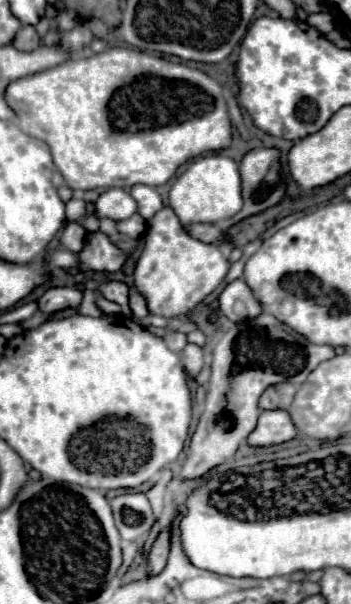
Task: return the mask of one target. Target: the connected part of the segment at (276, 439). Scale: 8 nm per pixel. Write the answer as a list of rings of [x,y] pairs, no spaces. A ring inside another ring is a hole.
[[[265,410],[259,416],[257,428],[249,434],[249,444],[267,446],[287,442],[297,436],[297,426],[293,424],[287,410]]]

